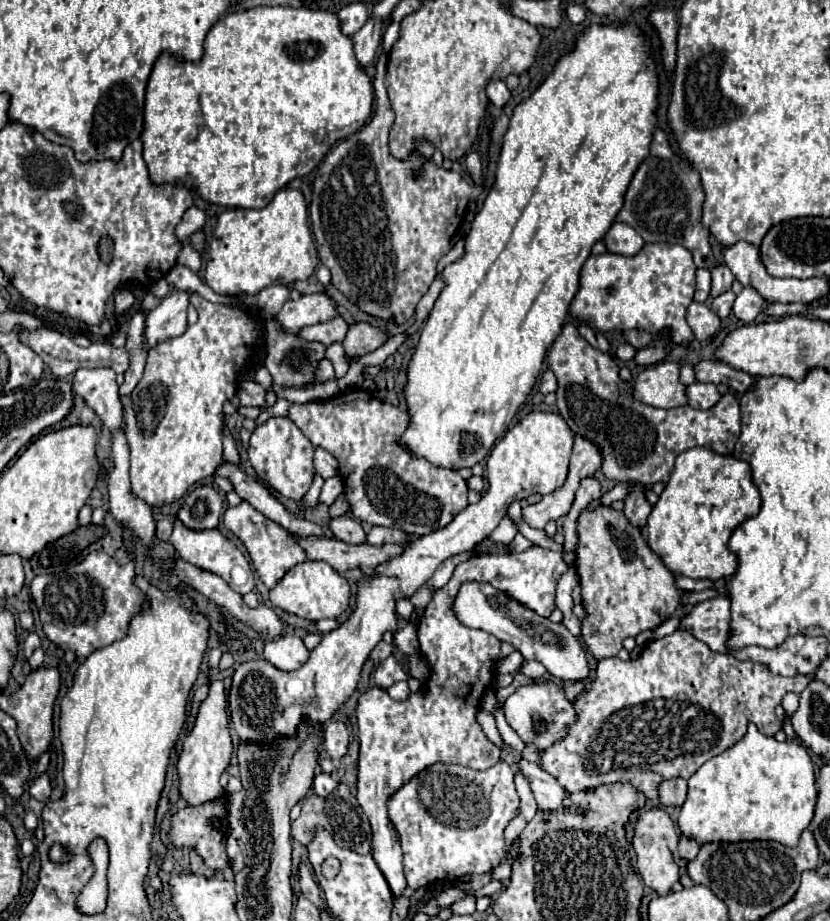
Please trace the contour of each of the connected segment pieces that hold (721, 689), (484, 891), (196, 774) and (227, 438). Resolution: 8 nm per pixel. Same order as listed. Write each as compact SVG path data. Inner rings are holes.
M678 629L664 639L646 645L638 659L602 659L594 671L594 683L574 701L576 723L566 729L566 735L560 741L542 751L540 767L556 777L568 793L628 781L646 793L648 805L652 807L658 805L658 801L652 801L652 787L670 777L690 779L708 759L734 747L746 735L748 723L754 723L764 735L774 737L782 729L774 709L782 703L786 693L792 691L800 695L804 687L808 687L806 675L772 675L762 663L714 653L706 643L698 641L688 631Z
M492 880L488 884L486 884L484 887L476 891L474 895L476 898L480 898L483 896L492 896L494 897L495 894L498 894L502 889L502 882L500 880Z
M212 681L208 697L200 705L196 725L190 731L190 735L184 739L184 747L176 763L178 777L180 777L178 791L180 791L180 797L186 801L186 805L208 803L224 795L224 789L220 787L220 775L226 771L230 763L230 755L232 755L232 741L230 741L230 731L228 731L224 683Z
M224 425L224 461L230 461L230 463L238 463L240 461L240 455L236 451L236 445L234 445L234 439L228 431L228 427Z

